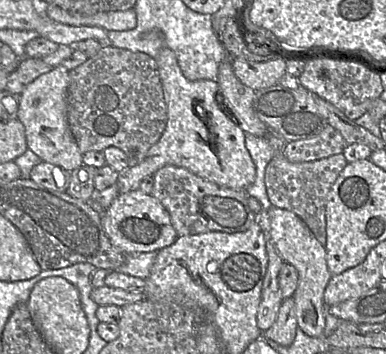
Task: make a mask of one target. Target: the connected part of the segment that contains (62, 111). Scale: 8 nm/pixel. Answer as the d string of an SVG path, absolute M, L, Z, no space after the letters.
M57 66L40 75L20 94L17 119L24 125L26 143L42 162L53 164L69 172L83 165L83 155L71 133L67 120L67 90L69 71Z

